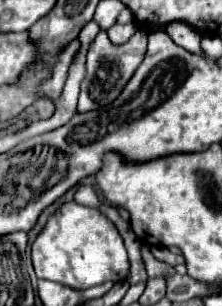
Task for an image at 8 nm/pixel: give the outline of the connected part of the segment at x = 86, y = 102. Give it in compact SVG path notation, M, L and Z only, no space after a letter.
M100 31L94 39L94 43L90 45L88 51L88 61L86 61L86 77L80 85L80 99L78 99L78 111L86 113L86 111L94 111L100 107L106 107L112 103L112 99L116 99L122 89L126 87L128 79L134 75L136 67L142 63L144 55L146 55L146 31L136 31L128 43L122 45L114 45L106 31Z

